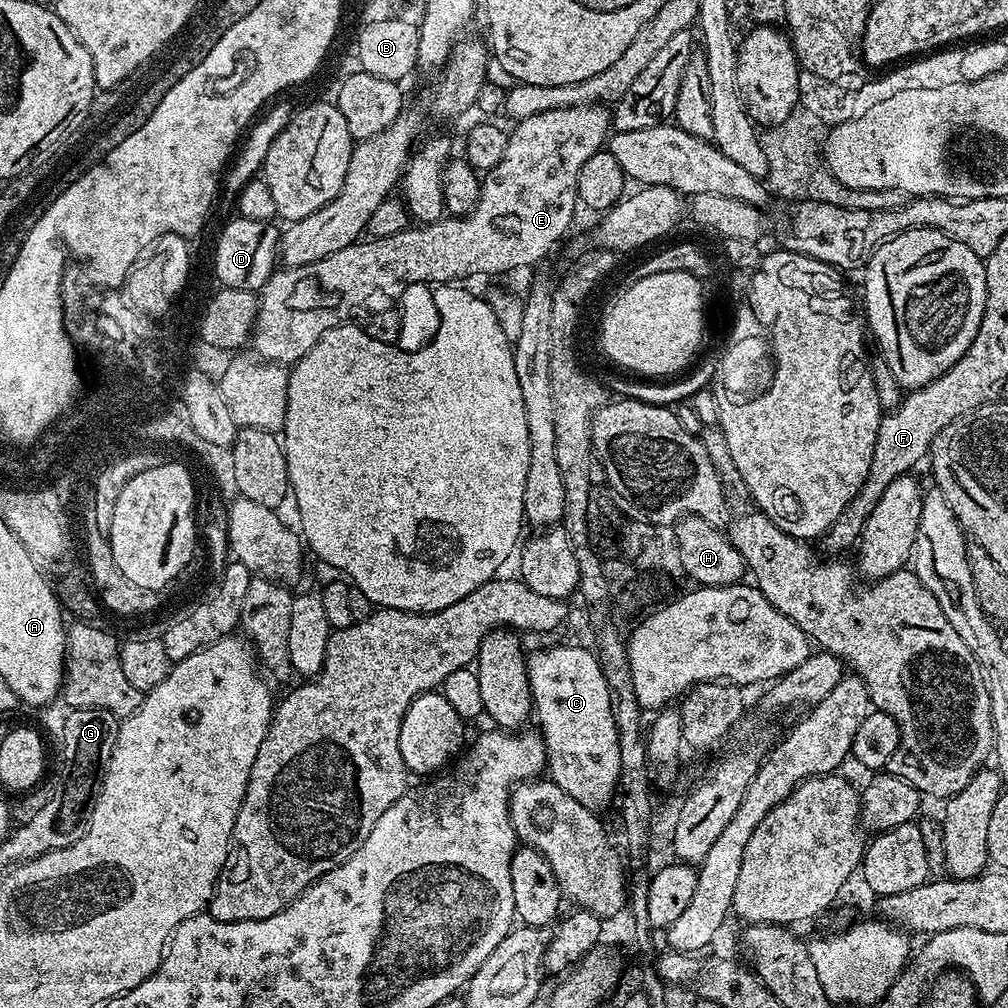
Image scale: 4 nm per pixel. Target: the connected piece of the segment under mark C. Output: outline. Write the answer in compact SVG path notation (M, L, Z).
M560 644L557 648L544 648L527 657L528 681L532 691L534 716L540 725L539 731L544 738L544 749L548 755L547 775L570 798L582 802L582 806L601 810L613 802L620 782L619 734L611 714L610 690L606 677L599 664L599 658L591 647L579 648L576 644Z

